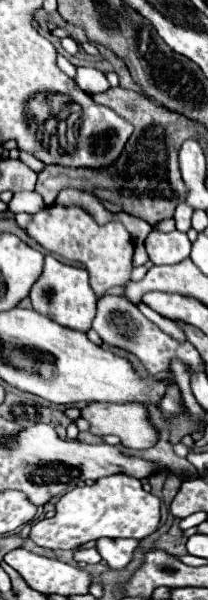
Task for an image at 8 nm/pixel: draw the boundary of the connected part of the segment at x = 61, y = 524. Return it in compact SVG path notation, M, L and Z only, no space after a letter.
M110 475L98 479L92 485L76 487L60 497L56 503L56 515L32 525L30 539L48 549L74 549L76 545L100 539L100 537L132 537L146 539L160 527L160 499L142 489L138 479L128 475Z

